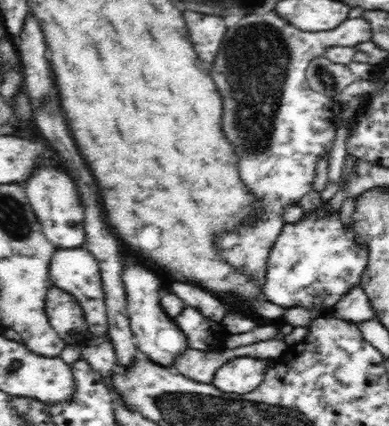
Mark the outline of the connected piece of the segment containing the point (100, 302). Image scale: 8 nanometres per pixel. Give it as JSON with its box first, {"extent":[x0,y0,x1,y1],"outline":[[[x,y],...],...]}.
{"extent":[49,247,107,337],"outline":[[[83,247],[74,249],[55,249],[49,267],[50,281],[52,286],[60,288],[78,301],[83,308],[83,315],[89,329],[88,336],[107,337],[107,307],[105,307],[105,295],[102,289],[100,268],[97,259]]]}

